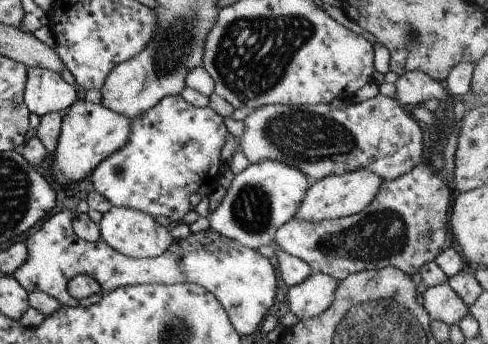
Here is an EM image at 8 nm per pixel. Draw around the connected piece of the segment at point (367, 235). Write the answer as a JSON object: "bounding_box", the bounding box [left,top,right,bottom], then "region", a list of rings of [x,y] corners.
{"bounding_box":[273,163,450,282],"region":[[[424,163],[415,165],[405,175],[383,180],[373,201],[360,212],[317,223],[293,217],[275,231],[273,242],[285,253],[304,261],[312,271],[325,273],[337,282],[353,273],[382,267],[397,267],[399,271],[416,279],[419,268],[427,262],[433,262],[435,255],[450,245],[447,209],[449,209],[449,191],[433,169]]]}

